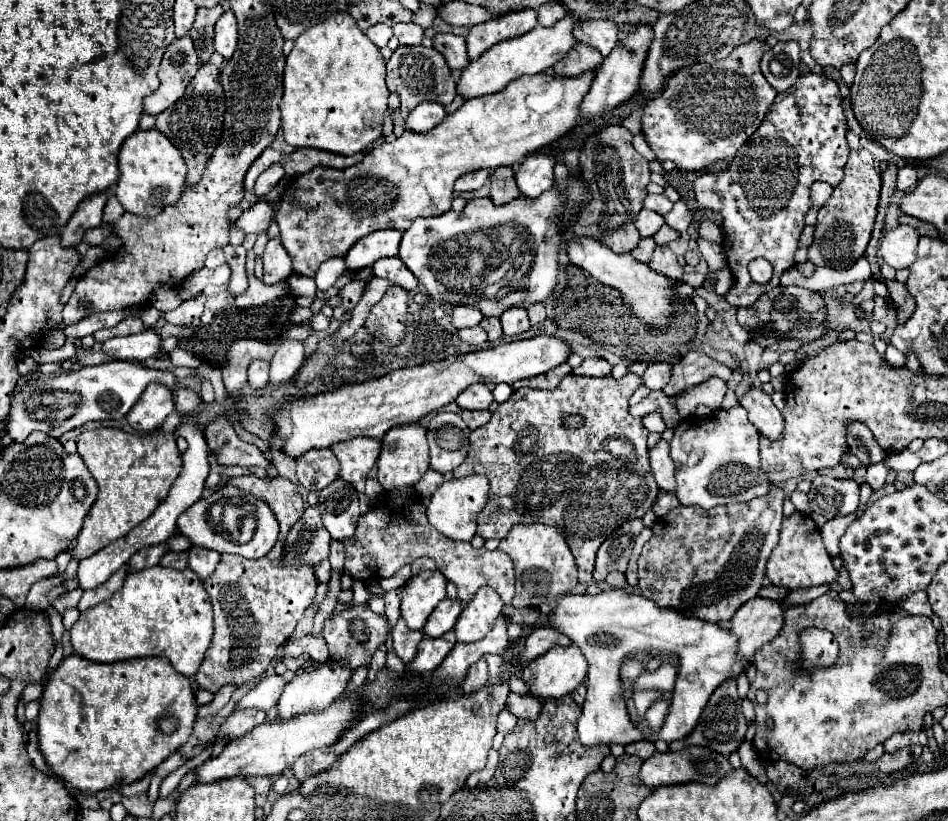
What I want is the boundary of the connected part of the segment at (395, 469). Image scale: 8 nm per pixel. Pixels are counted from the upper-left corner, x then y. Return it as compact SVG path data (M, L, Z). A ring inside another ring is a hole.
M420 423L392 427L382 439L382 451L380 451L380 457L376 461L376 467L378 467L378 481L386 491L396 489L396 487L416 485L430 467L426 427L422 427Z

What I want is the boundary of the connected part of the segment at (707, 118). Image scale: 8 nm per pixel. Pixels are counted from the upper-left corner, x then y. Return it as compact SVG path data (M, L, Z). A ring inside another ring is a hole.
M750 41L736 47L736 51L732 51L726 59L718 59L714 63L694 63L668 79L664 91L644 107L640 121L640 133L650 149L658 155L658 161L670 159L678 165L678 169L700 171L714 161L728 161L736 155L746 139L760 127L776 97L776 91L772 85L768 85L760 71L760 59L768 49L768 43L764 41Z

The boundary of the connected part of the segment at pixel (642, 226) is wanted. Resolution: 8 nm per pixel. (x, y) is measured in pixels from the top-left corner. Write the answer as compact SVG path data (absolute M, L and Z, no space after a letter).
M642 209L640 215L636 217L636 229L640 233L640 237L654 237L654 233L664 225L664 217L654 213L654 211L648 211L648 209Z

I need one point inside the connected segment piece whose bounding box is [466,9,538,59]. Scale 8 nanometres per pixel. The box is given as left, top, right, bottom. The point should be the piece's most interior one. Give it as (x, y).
(481, 37)

